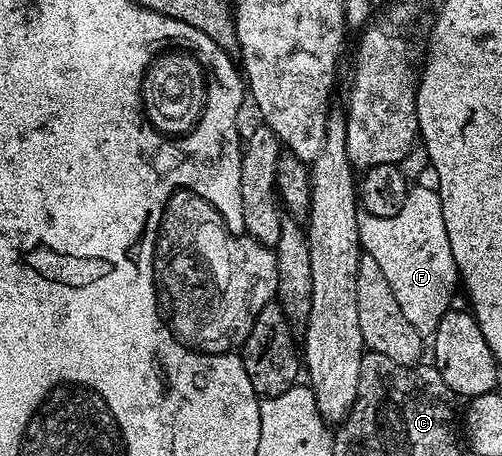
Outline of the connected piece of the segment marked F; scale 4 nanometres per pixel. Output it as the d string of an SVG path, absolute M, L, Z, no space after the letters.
M439 210L433 212L429 220L429 233L417 232L416 222L408 220L405 214L372 216L362 211L357 221L364 255L375 258L379 270L383 270L407 322L411 322L419 333L433 334L440 319L454 303L453 291L459 288L455 254L451 254L451 242L447 242L443 214Z

